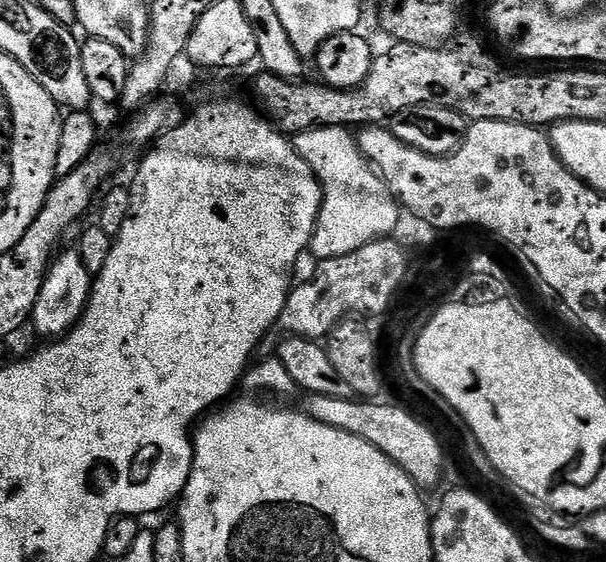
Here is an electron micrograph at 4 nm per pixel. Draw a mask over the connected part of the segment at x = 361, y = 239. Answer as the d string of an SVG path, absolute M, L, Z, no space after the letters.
M318 126L316 130L296 135L295 145L297 153L313 169L321 182L321 211L317 217L317 227L311 243L311 254L314 254L314 259L347 256L347 252L355 252L368 242L375 242L390 233L389 221L392 220L393 214L389 209L395 206L395 199L385 186L381 175L357 145L356 137L346 127Z

